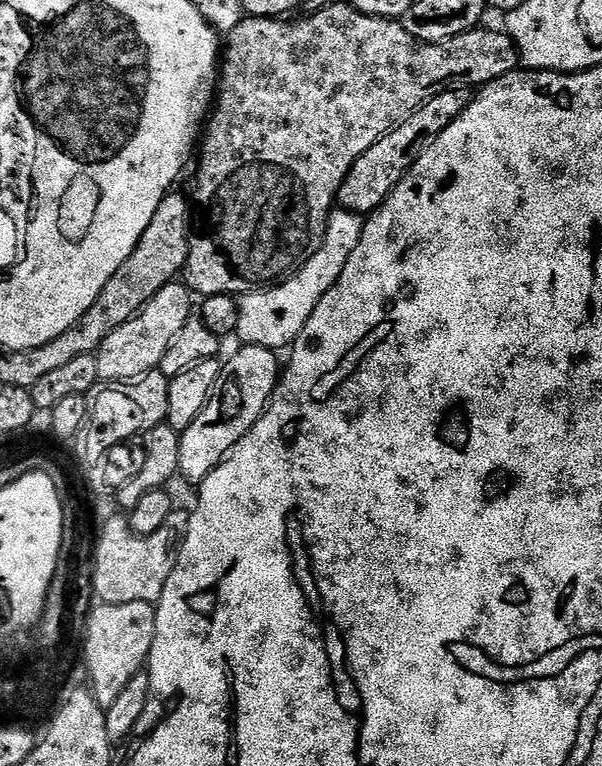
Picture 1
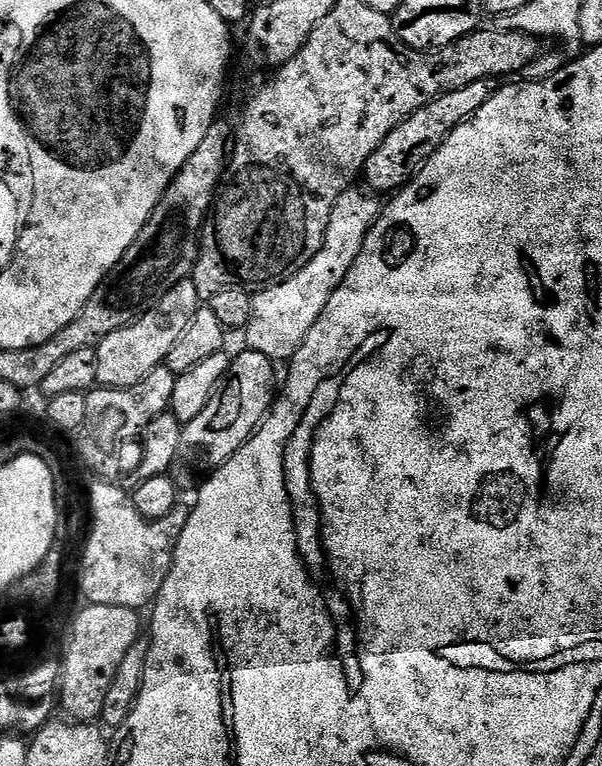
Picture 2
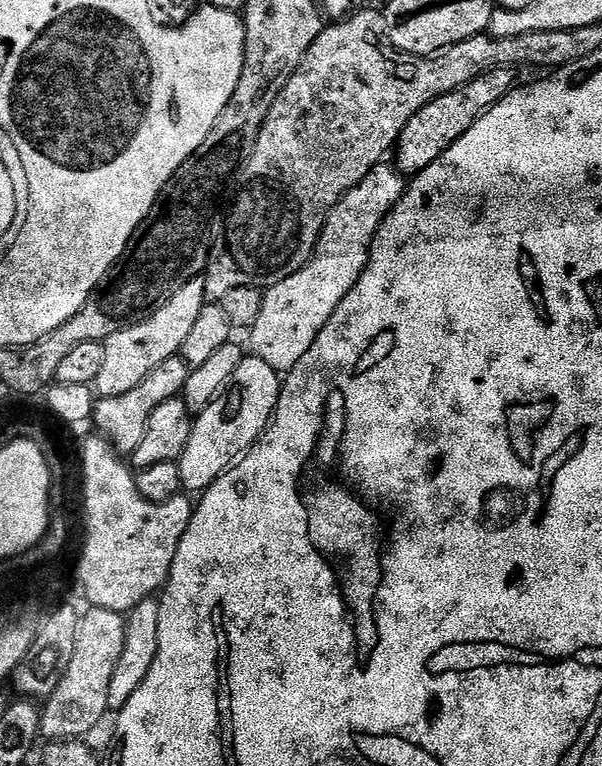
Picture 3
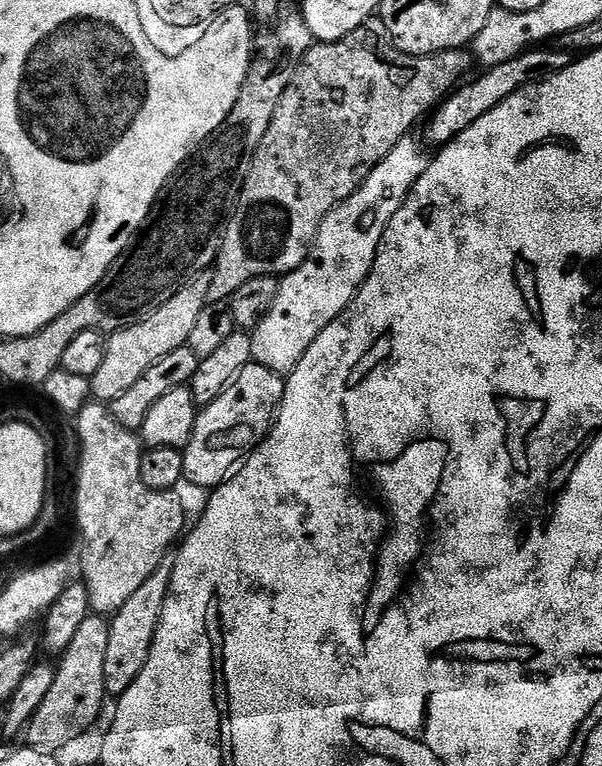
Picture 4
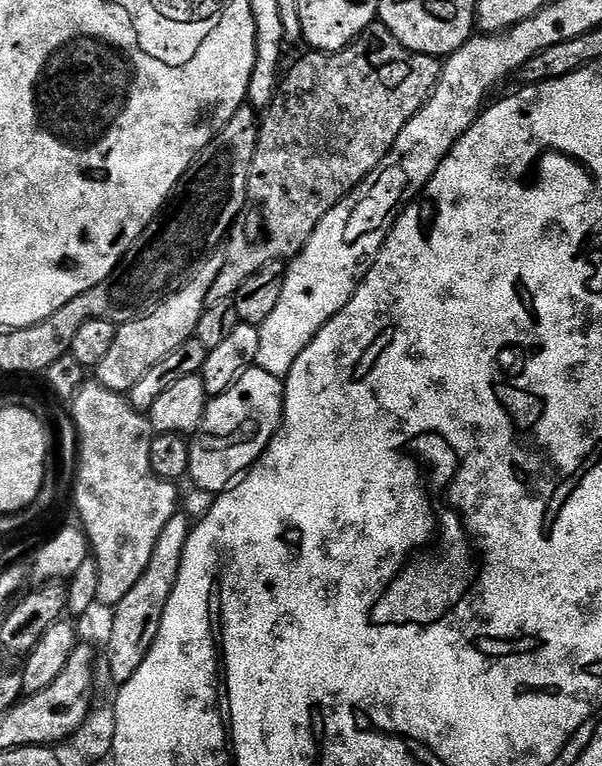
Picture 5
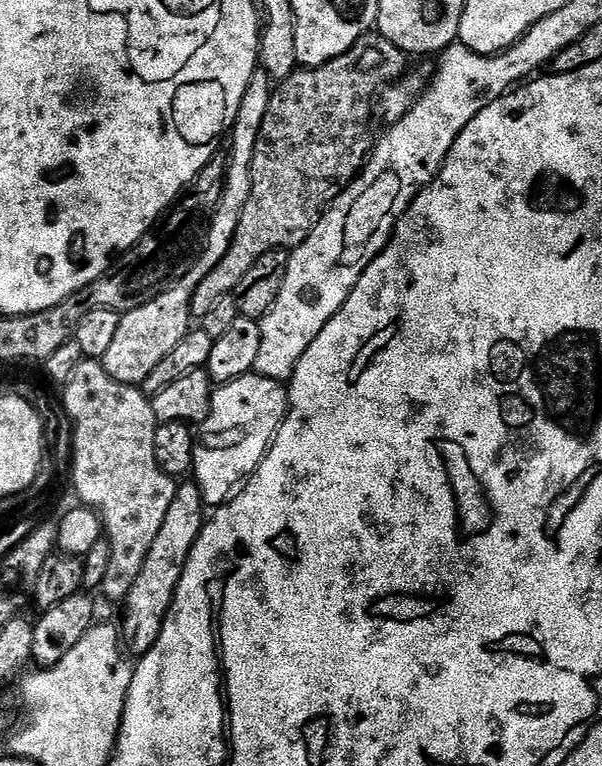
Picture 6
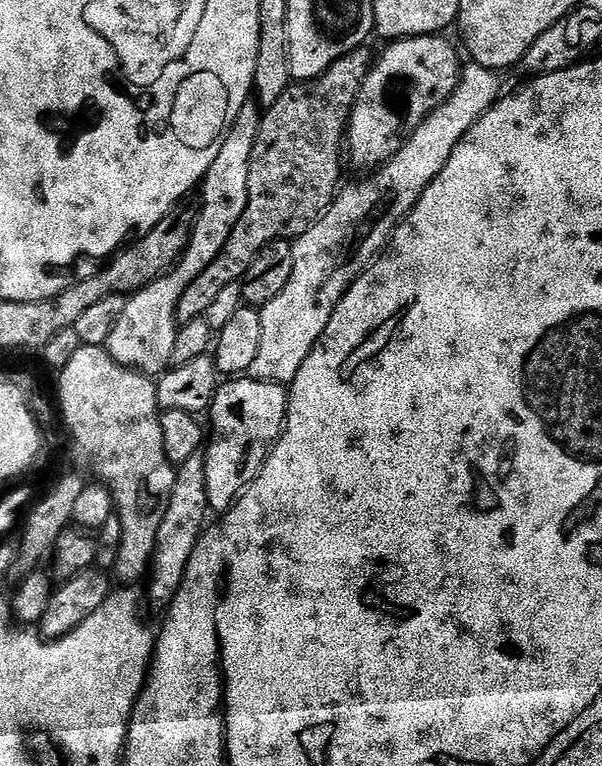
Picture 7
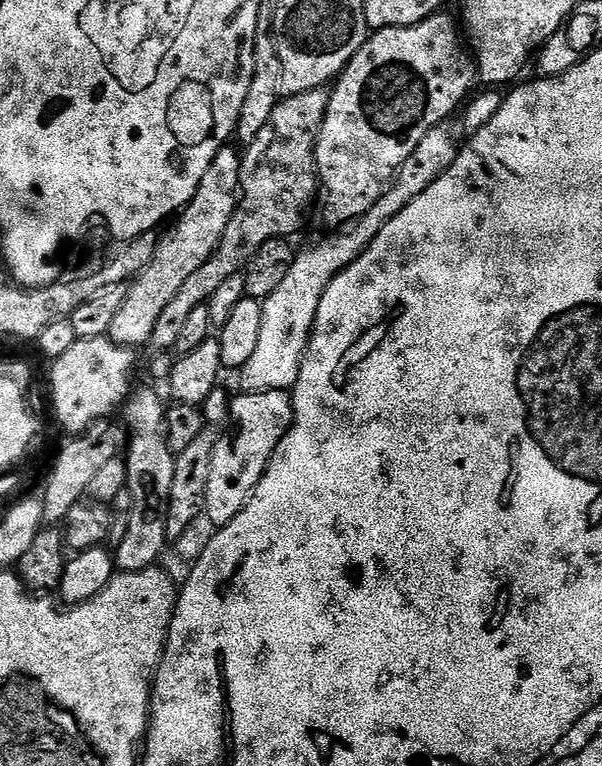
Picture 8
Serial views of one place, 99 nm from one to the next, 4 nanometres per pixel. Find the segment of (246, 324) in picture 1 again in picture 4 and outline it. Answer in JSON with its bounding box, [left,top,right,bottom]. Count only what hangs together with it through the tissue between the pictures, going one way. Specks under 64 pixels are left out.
[250,134,429,374]

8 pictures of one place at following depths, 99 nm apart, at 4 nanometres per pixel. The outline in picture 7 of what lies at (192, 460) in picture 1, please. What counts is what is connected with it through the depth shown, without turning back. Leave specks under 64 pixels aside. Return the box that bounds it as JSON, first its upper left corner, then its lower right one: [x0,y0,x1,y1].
[206,378,289,514]

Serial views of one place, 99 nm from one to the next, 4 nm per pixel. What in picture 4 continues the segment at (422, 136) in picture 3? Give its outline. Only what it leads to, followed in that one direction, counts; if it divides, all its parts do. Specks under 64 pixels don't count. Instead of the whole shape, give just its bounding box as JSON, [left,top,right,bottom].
[427,46,574,146]

